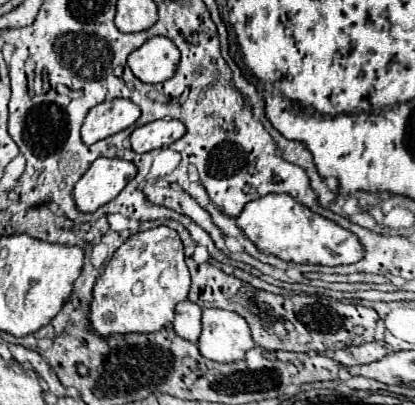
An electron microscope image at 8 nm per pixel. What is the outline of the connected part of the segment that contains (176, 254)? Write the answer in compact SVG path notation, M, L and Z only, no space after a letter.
M156 227L150 231L142 231L132 235L110 259L102 277L94 285L94 299L90 305L90 321L92 327L108 337L112 333L154 333L172 323L174 309L180 301L188 297L190 289L190 273L184 263L184 247L178 233L170 227Z

